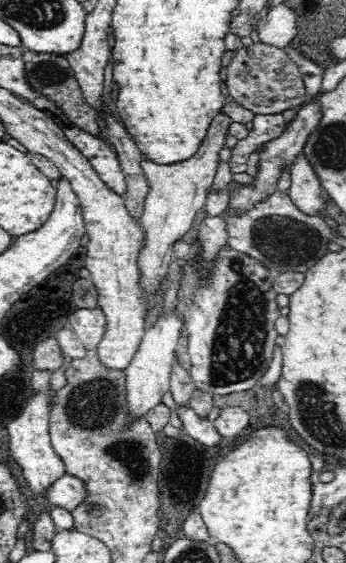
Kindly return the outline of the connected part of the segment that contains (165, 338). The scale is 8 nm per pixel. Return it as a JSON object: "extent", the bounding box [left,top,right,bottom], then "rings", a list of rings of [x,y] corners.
{"extent":[125,309,185,420],"rings":[[[174,309],[166,316],[157,319],[155,325],[145,331],[135,357],[125,369],[125,386],[127,386],[127,408],[129,420],[144,416],[152,407],[161,403],[161,397],[170,389],[170,373],[175,359],[175,351],[179,346],[177,340],[185,329],[185,322]]]}

